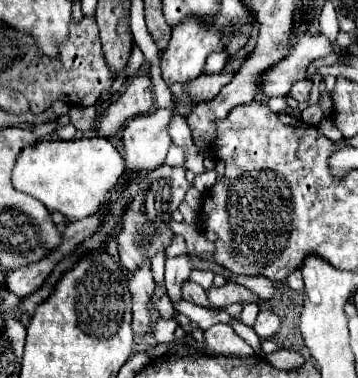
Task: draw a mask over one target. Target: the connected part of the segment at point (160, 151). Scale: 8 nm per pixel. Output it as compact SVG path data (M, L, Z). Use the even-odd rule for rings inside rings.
M156 109L152 113L138 115L128 121L128 125L122 131L122 151L124 151L126 169L142 169L142 175L144 175L158 169L164 163L170 147L170 137L166 133L166 125L170 117L172 117L170 109Z

